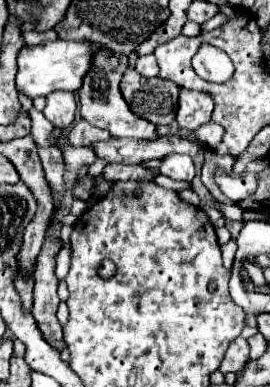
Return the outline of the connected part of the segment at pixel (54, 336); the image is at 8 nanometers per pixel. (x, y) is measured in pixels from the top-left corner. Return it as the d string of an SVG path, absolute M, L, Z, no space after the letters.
M46 236L46 246L42 246L42 254L38 254L36 262L38 262L38 270L34 272L34 308L32 308L32 316L44 336L44 340L54 346L58 352L62 352L66 348L66 342L62 338L62 326L56 318L56 310L58 310L58 278L54 274L56 268L56 254L62 248L62 244L58 240L50 240Z

